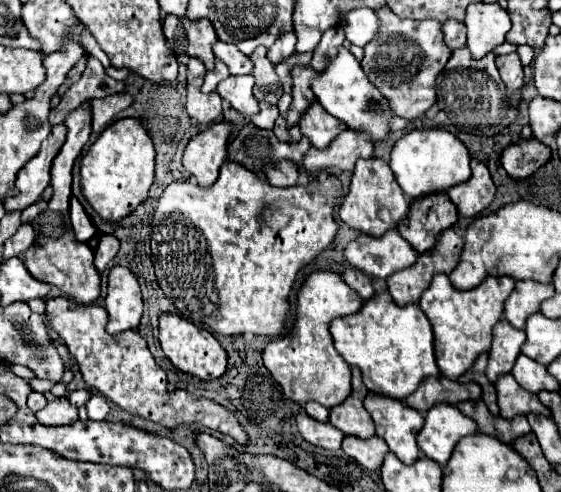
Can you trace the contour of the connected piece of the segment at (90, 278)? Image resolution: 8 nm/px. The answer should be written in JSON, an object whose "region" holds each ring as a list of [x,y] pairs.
{"region":[[[85,100],[77,110],[73,110],[65,118],[67,126],[67,142],[63,144],[61,152],[55,156],[51,166],[51,186],[53,186],[53,198],[49,200],[49,206],[43,214],[39,214],[37,224],[33,220],[35,228],[35,246],[31,246],[23,256],[23,264],[29,270],[29,274],[39,280],[47,282],[51,286],[57,286],[67,296],[71,296],[79,304],[91,304],[99,298],[99,272],[93,266],[93,252],[85,242],[77,242],[71,222],[69,222],[69,200],[71,200],[71,168],[75,158],[81,154],[83,146],[89,140],[91,134],[91,100]]]}

